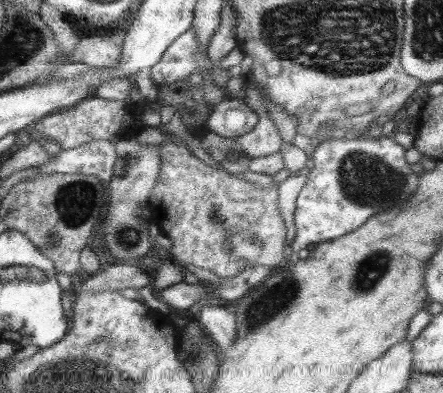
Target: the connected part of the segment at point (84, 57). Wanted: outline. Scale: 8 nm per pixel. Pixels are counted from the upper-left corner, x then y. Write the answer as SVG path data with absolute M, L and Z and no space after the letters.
M125 27L109 33L100 33L88 37L80 37L74 45L74 49L68 53L66 63L80 62L92 68L103 69L114 67L120 55L122 39L126 33Z

